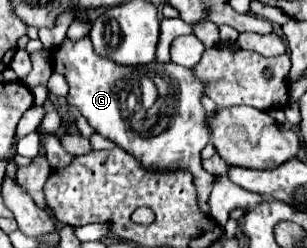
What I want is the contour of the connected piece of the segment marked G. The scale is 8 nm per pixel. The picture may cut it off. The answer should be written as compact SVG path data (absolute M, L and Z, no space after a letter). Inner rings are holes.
M89 35L81 37L79 41L65 39L61 45L57 45L51 53L51 65L55 71L61 71L69 83L67 103L73 105L89 121L89 125L95 127L95 131L99 135L115 141L121 149L131 153L135 159L139 159L149 169L157 169L157 171L185 169L185 171L191 171L194 177L193 183L197 187L198 205L205 215L210 215L208 201L213 187L213 175L209 175L201 167L201 155L199 155L211 137L209 121L207 121L205 109L201 105L201 99L203 99L205 89L209 85L207 81L201 81L199 77L193 75L191 69L185 69L185 67L171 63L171 61L169 63L153 61L151 65L135 65L135 67L115 65L109 57L99 57L95 53ZM143 79L153 79L155 89L157 89L157 97L149 107L143 101L143 87L141 87Z

